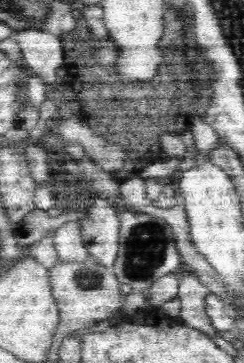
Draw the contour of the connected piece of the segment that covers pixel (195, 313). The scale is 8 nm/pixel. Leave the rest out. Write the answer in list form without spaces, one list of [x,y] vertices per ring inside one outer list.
[[[186,274],[179,282],[177,296],[181,299],[182,309],[179,319],[209,336],[221,336],[223,331],[213,326],[206,311],[206,298],[210,290],[193,274]]]

